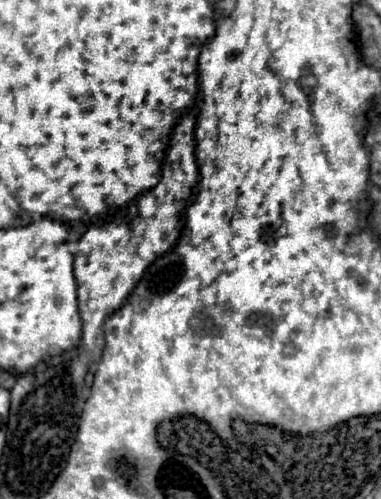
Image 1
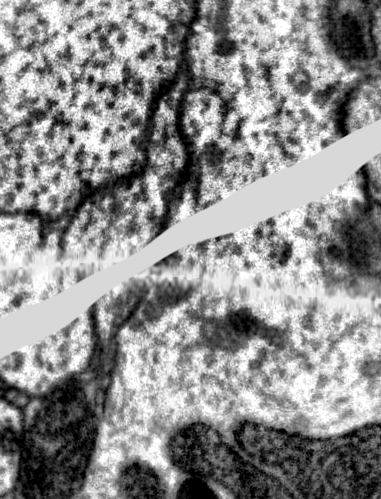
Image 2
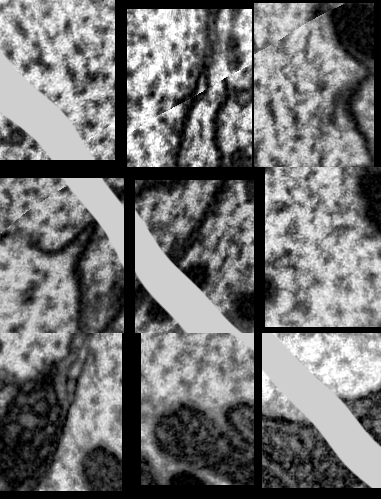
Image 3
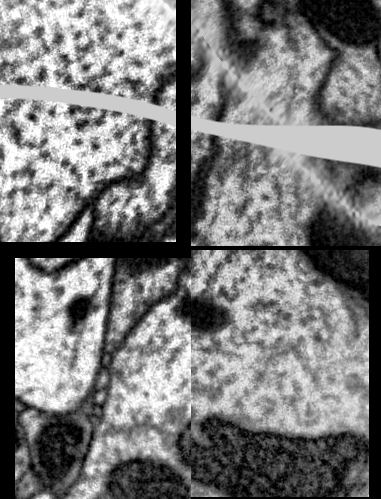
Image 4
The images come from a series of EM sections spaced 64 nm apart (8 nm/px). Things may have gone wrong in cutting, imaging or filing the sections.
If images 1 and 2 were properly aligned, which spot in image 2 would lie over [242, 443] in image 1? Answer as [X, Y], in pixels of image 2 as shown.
[254, 451]

